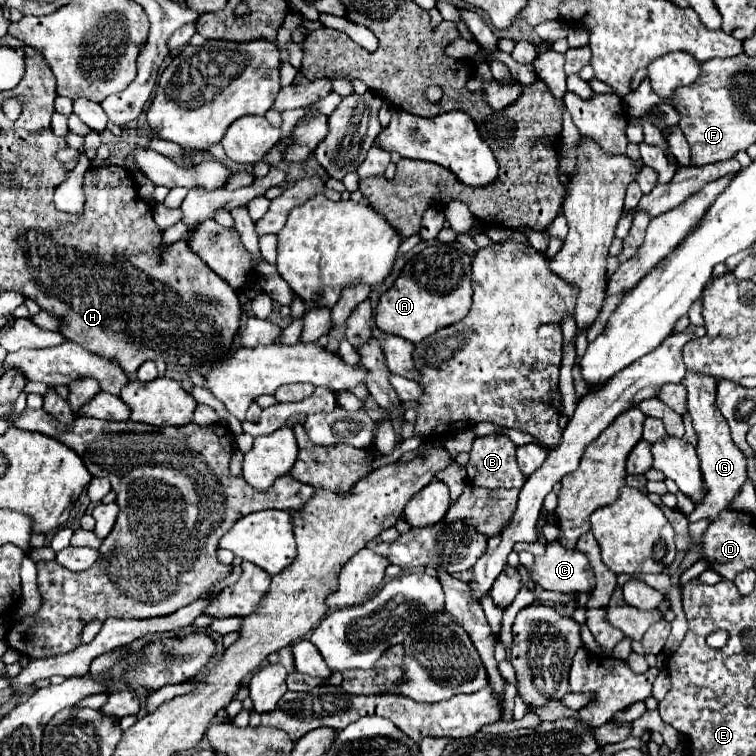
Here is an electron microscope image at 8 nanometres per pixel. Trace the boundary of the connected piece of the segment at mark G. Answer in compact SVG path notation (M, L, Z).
M687 370L681 384L685 384L687 394L689 394L687 396L687 408L689 408L689 414L691 414L691 420L693 420L693 428L695 428L697 438L699 438L697 456L701 460L703 478L709 486L707 498L703 498L703 502L687 518L689 518L689 522L697 522L699 518L715 520L723 508L729 508L729 502L737 496L741 484L747 480L747 472L745 472L747 460L745 460L743 452L733 444L727 420L723 418L723 414L719 412L719 408L715 404L717 380L711 374Z

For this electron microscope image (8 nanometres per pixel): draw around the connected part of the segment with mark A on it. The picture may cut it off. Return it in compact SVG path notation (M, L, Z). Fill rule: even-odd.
M427 246L405 264L395 284L381 294L375 324L385 334L395 334L417 344L433 336L439 328L465 318L473 304L471 296L471 256L461 254L453 246Z

